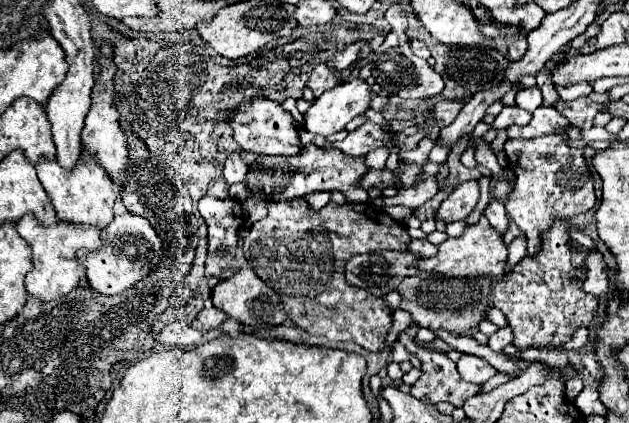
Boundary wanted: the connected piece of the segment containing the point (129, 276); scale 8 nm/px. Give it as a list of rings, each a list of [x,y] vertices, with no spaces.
[[[132,213],[120,215],[102,231],[100,237],[102,247],[94,253],[88,253],[82,263],[86,269],[88,285],[100,295],[118,295],[134,287],[148,273],[156,271],[162,261],[162,239],[144,217]]]

